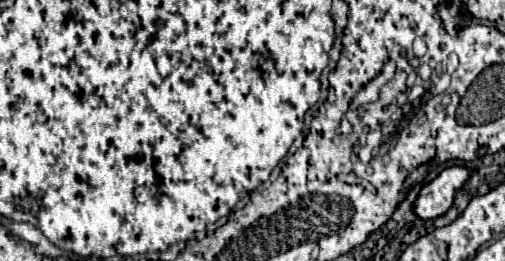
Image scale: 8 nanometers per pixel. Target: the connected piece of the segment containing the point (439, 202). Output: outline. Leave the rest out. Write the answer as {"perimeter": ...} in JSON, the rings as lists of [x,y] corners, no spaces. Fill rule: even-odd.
{"perimeter":[[[449,167],[429,185],[425,185],[415,201],[415,213],[421,219],[437,219],[445,215],[455,199],[455,193],[467,183],[469,171],[465,167]]]}

